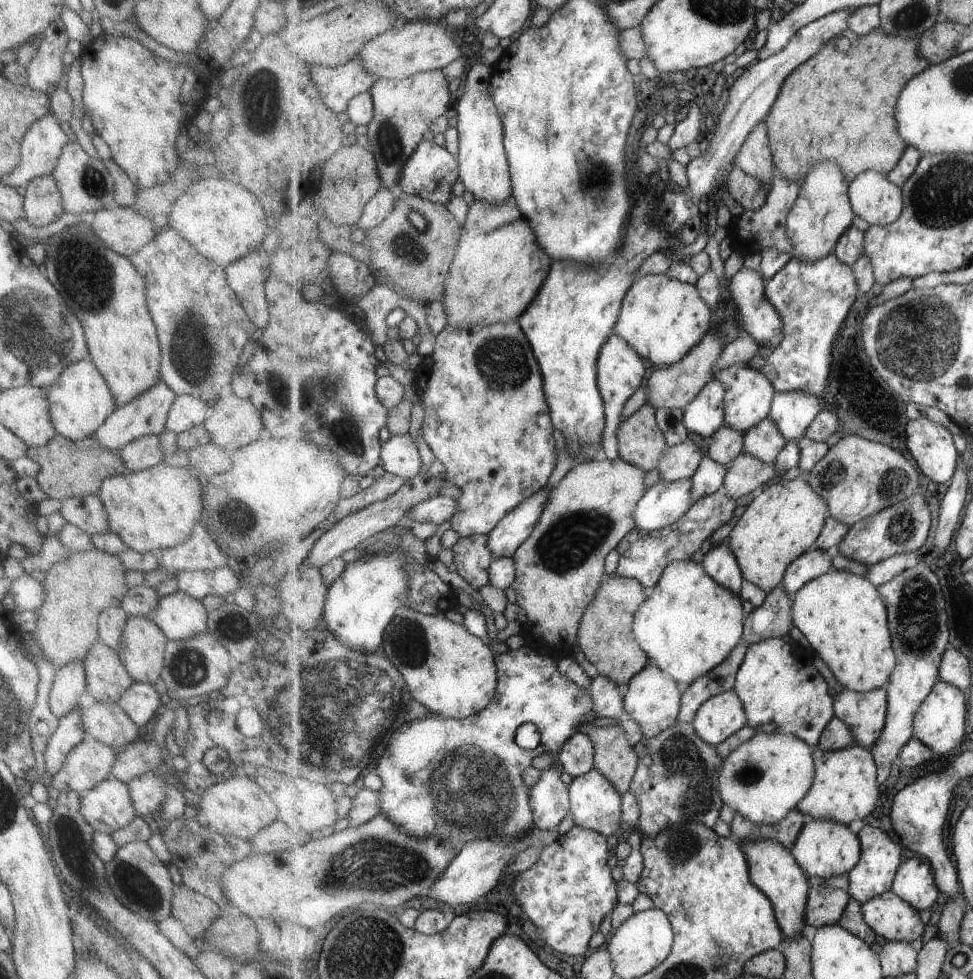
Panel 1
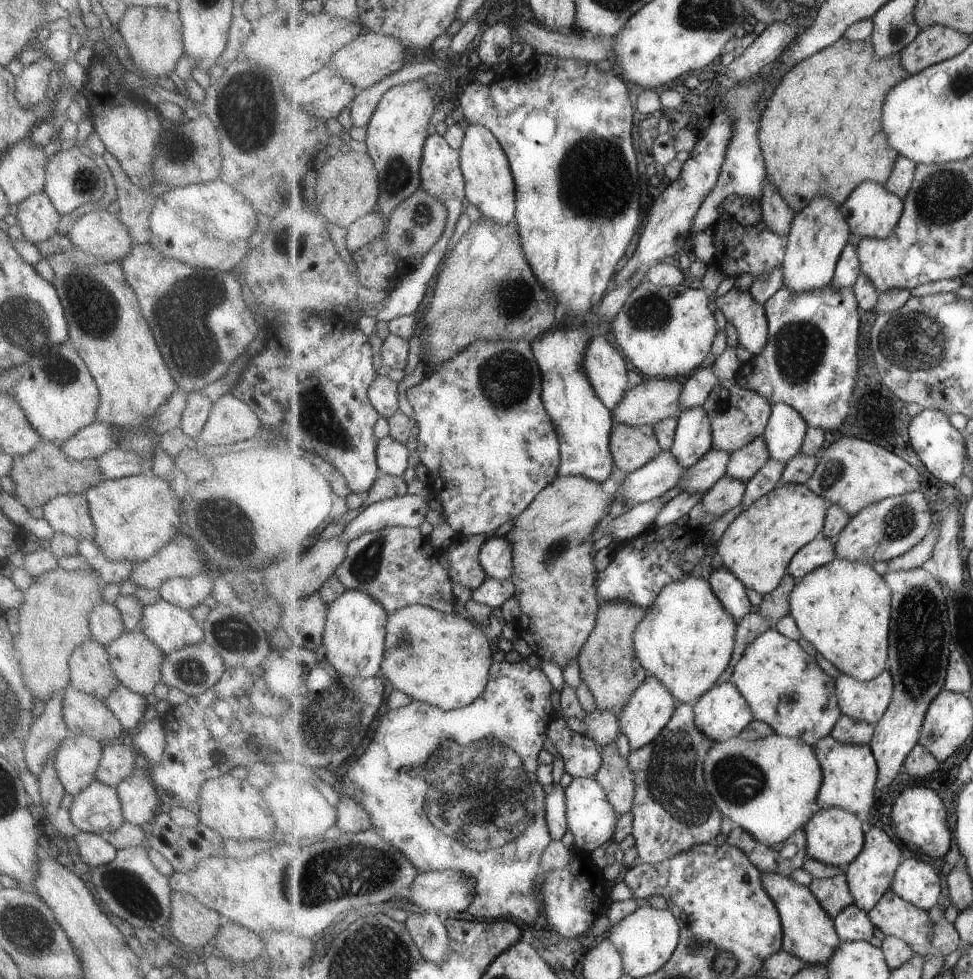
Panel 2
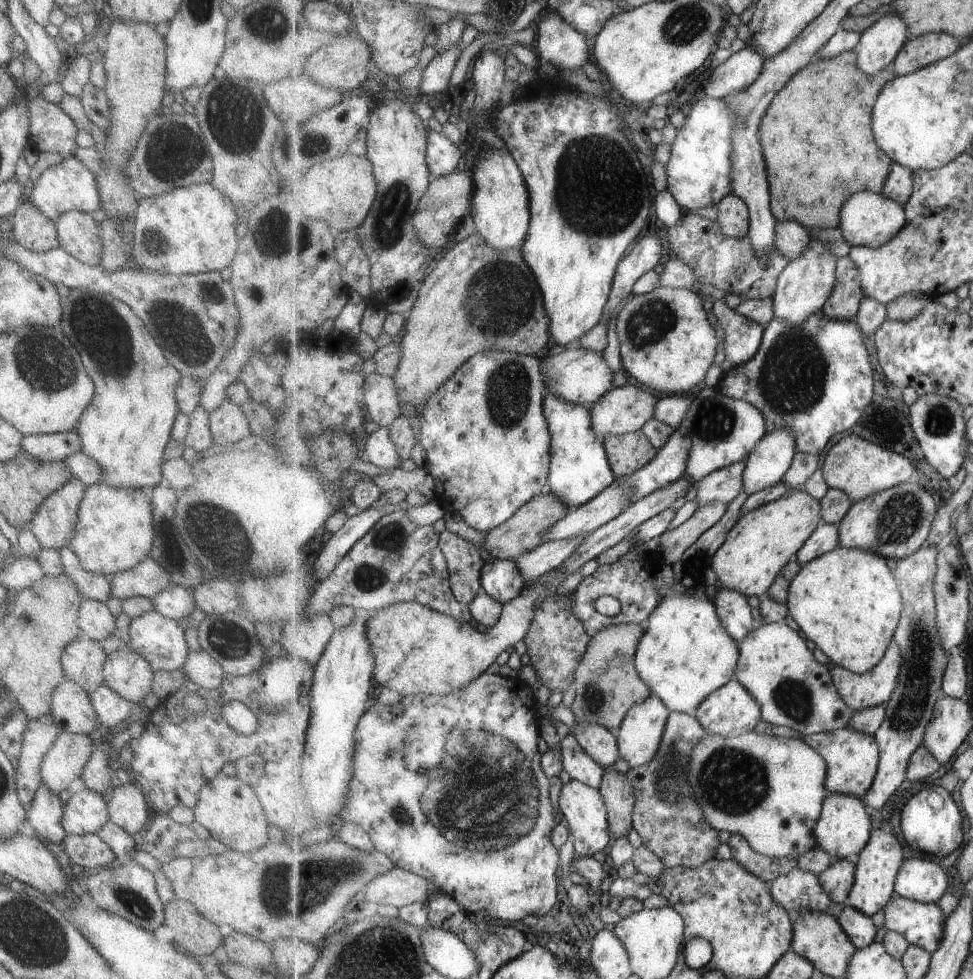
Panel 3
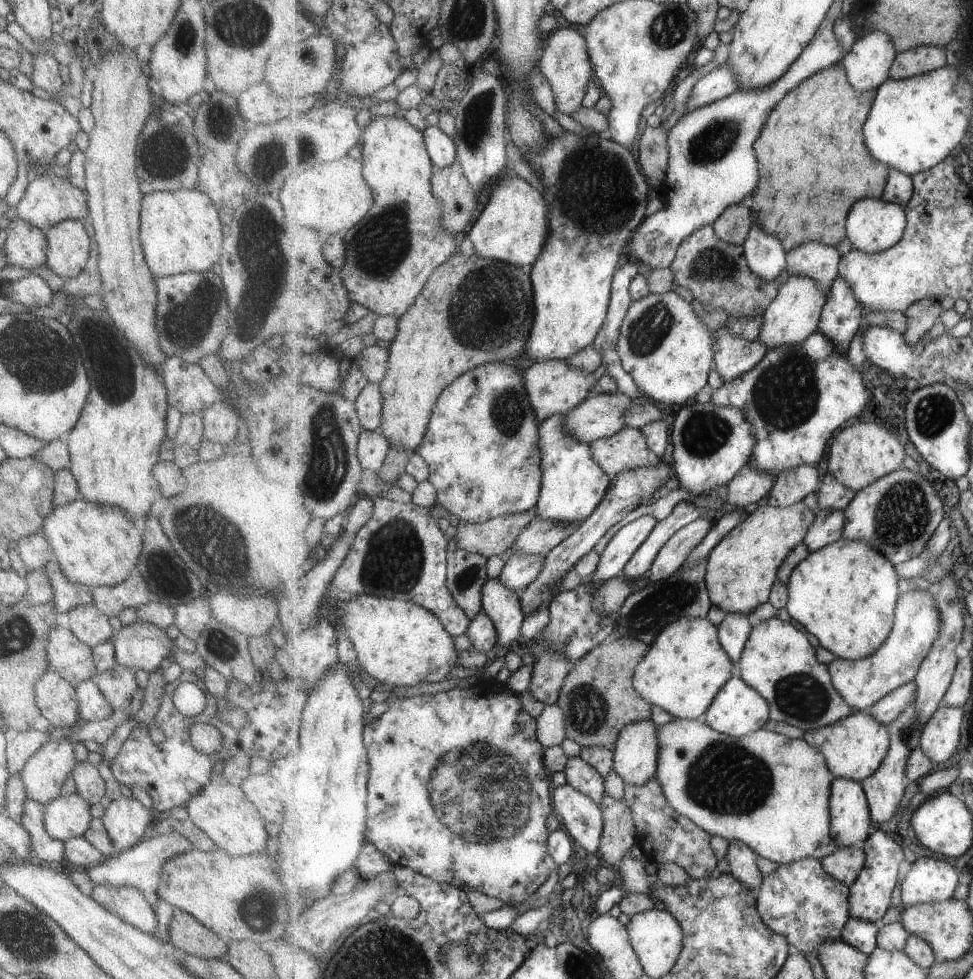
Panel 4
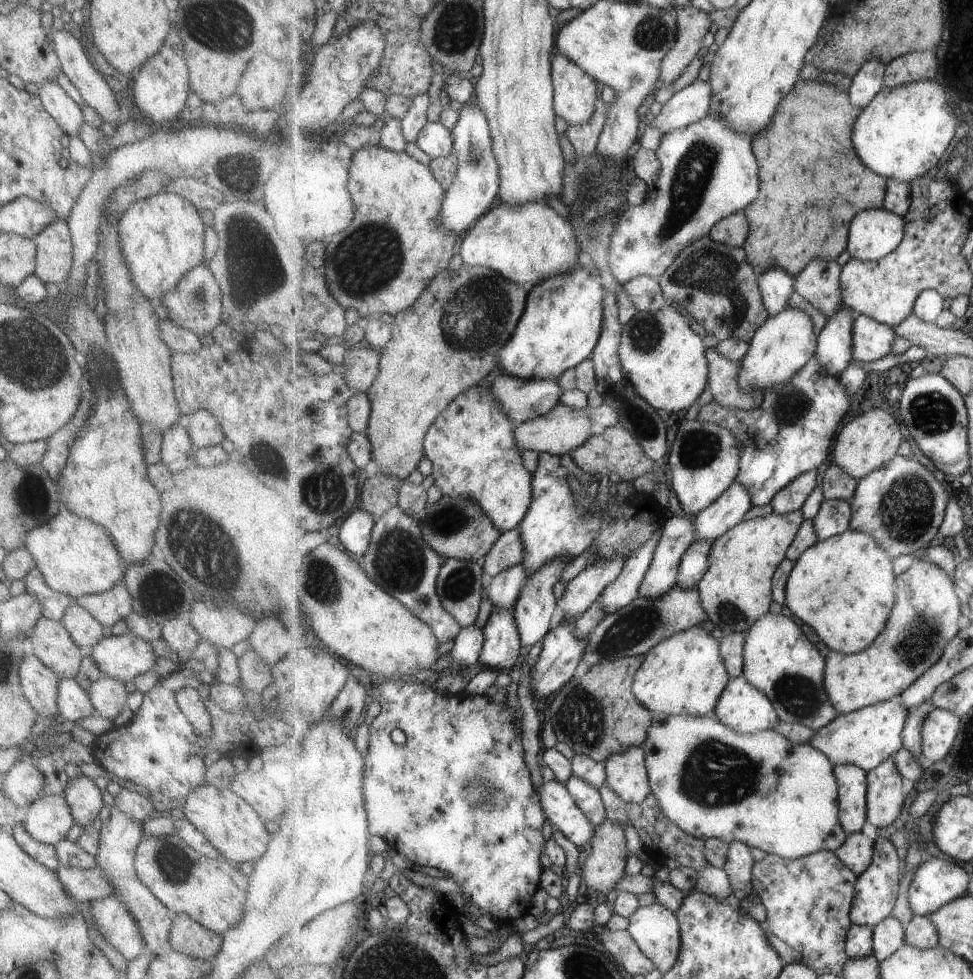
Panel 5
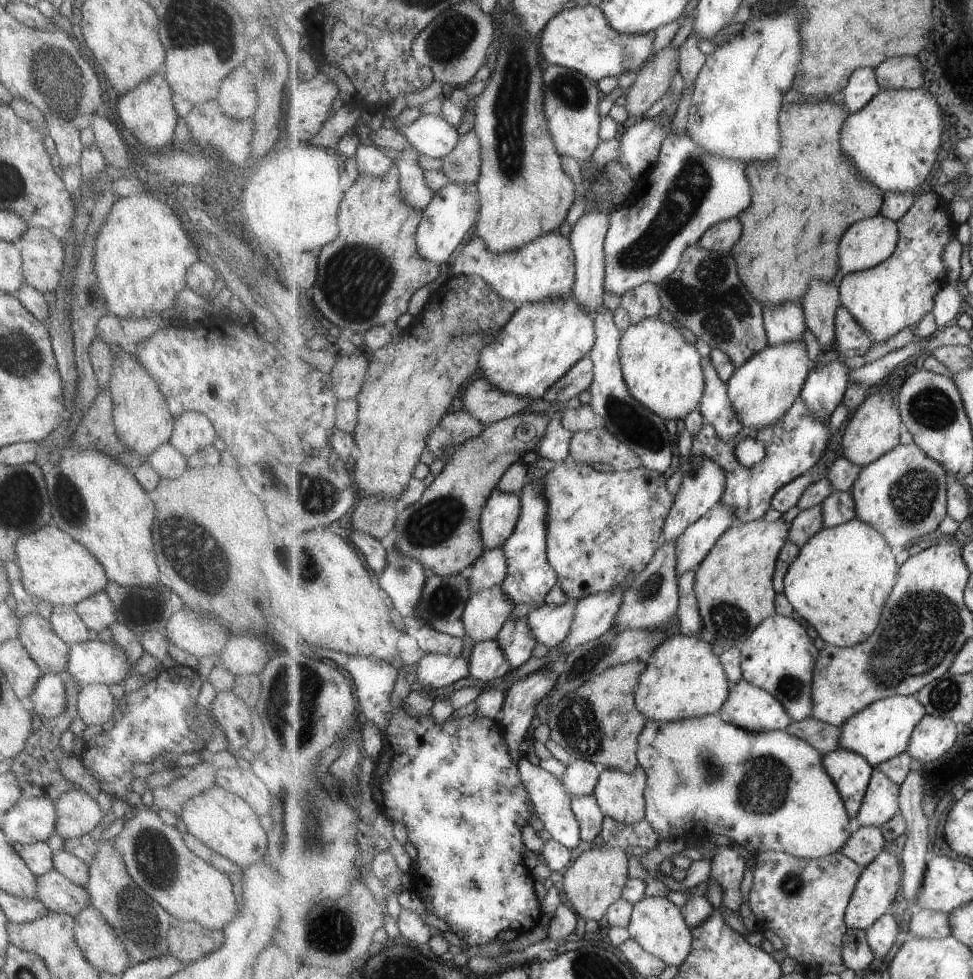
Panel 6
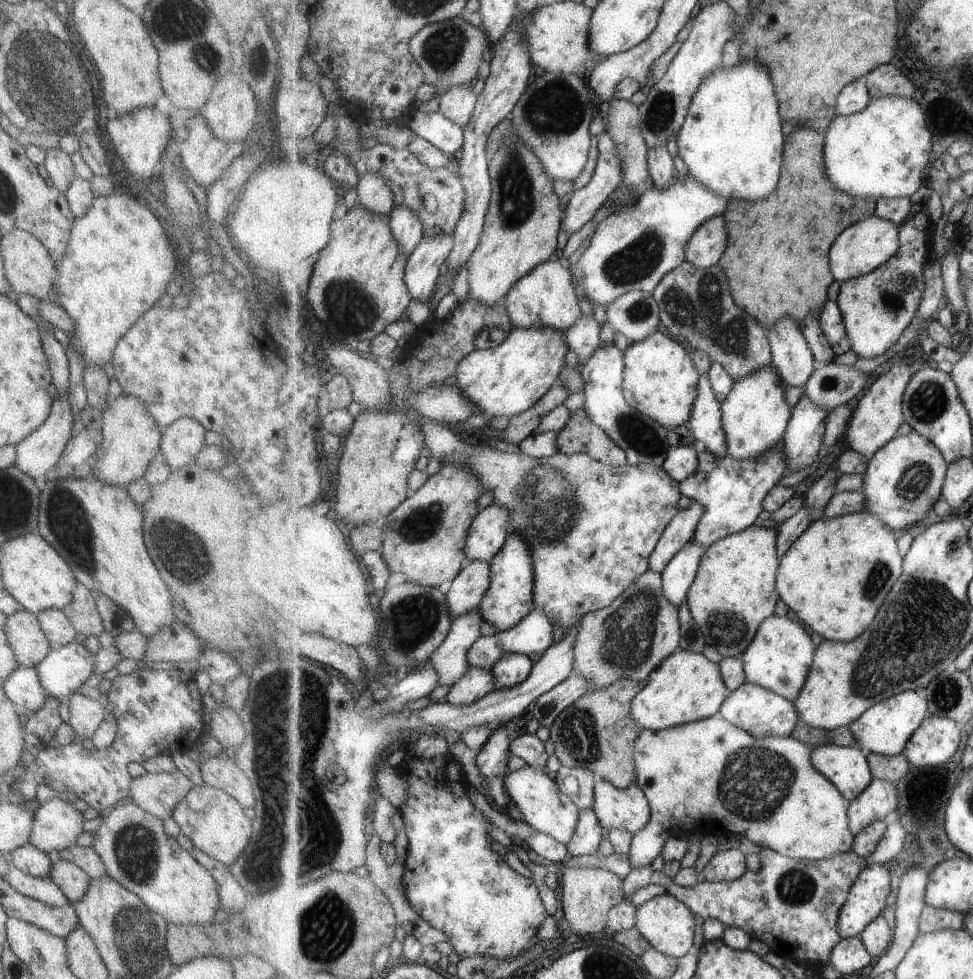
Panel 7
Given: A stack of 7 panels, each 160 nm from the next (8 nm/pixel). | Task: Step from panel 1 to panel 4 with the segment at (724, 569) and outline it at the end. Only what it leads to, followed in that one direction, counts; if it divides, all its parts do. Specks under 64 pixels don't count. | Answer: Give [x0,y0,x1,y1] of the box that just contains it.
[718,614,753,665]

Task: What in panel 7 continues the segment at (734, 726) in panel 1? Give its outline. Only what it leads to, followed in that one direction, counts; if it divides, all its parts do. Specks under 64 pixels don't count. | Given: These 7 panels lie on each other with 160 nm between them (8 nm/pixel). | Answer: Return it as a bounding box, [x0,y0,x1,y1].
[719,681,800,739]

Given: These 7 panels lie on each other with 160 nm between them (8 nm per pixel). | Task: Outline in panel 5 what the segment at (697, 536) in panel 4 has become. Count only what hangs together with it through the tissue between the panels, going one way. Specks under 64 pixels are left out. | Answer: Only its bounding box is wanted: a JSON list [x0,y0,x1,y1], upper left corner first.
[639,516,695,600]

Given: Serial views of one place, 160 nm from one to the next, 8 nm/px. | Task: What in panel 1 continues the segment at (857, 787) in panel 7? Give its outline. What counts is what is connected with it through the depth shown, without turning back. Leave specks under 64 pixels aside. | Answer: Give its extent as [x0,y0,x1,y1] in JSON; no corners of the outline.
[790,819,862,879]

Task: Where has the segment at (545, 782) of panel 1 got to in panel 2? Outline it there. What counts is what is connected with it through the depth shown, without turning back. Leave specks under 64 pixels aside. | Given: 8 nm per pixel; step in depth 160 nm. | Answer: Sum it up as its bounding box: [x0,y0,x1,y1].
[545,783,568,841]

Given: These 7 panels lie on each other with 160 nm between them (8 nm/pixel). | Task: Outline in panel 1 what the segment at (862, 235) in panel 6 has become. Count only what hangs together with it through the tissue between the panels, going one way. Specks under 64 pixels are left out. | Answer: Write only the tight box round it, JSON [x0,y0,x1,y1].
[850,170,904,225]

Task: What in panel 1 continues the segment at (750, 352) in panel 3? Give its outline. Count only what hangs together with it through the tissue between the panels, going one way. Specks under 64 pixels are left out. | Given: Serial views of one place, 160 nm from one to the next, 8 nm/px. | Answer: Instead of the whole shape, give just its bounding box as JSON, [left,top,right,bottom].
[726,267,786,348]

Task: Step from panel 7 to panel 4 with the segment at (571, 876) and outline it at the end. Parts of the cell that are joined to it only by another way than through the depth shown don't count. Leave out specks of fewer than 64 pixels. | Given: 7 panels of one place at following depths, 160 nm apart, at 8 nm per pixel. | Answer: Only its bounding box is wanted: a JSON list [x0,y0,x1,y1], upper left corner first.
[599,794,638,867]

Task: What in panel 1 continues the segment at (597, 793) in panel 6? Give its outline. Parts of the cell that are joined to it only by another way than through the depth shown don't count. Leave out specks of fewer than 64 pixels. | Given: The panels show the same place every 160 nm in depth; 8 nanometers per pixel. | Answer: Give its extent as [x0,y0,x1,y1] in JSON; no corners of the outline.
[624,663,684,737]

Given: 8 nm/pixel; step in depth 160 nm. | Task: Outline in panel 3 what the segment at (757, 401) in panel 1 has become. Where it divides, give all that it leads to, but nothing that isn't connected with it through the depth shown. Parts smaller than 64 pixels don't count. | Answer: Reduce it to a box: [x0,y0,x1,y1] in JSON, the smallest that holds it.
[681,386,768,482]

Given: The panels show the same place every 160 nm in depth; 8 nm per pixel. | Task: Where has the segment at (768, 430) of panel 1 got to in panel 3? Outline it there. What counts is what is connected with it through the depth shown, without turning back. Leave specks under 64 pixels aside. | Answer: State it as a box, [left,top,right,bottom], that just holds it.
[697,459,747,508]

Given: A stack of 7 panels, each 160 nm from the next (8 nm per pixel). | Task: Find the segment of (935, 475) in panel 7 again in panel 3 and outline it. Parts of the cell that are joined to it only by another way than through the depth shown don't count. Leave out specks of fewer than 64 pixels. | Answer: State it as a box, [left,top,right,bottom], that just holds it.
[840,482,938,562]

